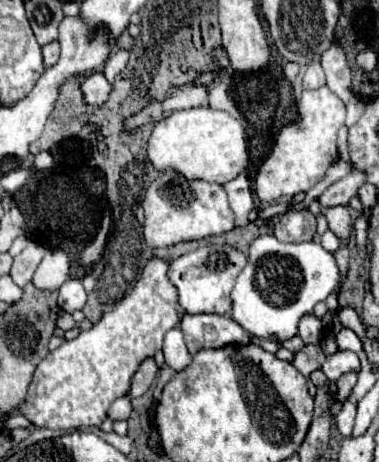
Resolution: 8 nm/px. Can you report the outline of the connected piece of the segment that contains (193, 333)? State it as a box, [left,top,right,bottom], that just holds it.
[181,315,249,355]

